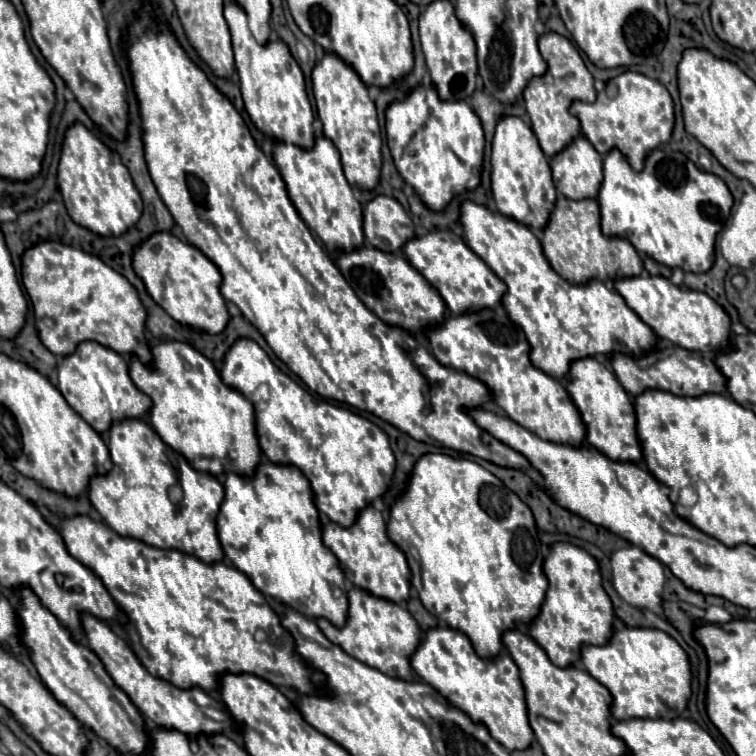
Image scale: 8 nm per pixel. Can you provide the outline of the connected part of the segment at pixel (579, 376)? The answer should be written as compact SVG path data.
M596 357L572 361L570 371L566 373L566 391L576 405L582 423L586 425L586 441L592 447L616 461L642 461L642 447L636 437L636 415L632 401L604 361L596 361Z

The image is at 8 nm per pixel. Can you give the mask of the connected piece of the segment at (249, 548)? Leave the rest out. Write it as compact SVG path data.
M262 463L252 475L234 475L224 473L224 503L220 507L216 525L218 537L224 549L224 555L232 565L242 571L252 585L278 603L284 603L304 617L316 619L324 617L332 625L342 627L348 613L348 597L344 587L344 573L338 565L338 559L330 549L324 547L320 535L320 515L312 499L312 489L302 471L294 465L282 463Z

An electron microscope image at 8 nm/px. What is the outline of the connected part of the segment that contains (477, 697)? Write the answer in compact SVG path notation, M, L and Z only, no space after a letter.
M432 627L410 655L410 667L422 681L436 687L452 707L460 707L474 723L482 723L508 751L526 749L534 741L518 667L506 651L492 659L482 659L464 633L450 627Z

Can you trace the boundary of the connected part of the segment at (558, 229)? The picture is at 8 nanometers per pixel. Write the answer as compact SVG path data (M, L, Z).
M558 193L556 205L542 231L542 249L552 269L570 283L586 283L590 279L620 279L642 273L642 261L624 237L606 237L600 231L600 209L596 199L568 199Z

